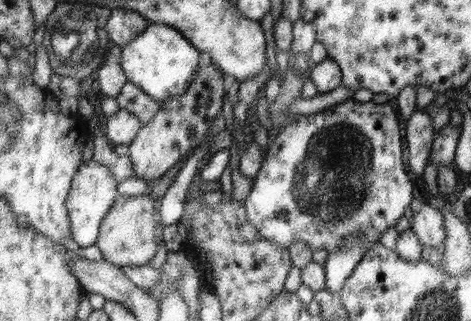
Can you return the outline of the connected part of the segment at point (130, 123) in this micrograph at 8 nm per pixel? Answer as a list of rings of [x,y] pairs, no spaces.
[[[120,108],[113,115],[104,117],[104,136],[112,146],[129,146],[131,145],[131,142],[133,142],[133,139],[135,139],[135,135],[137,135],[137,132],[140,130],[142,125],[143,122],[134,114]]]

